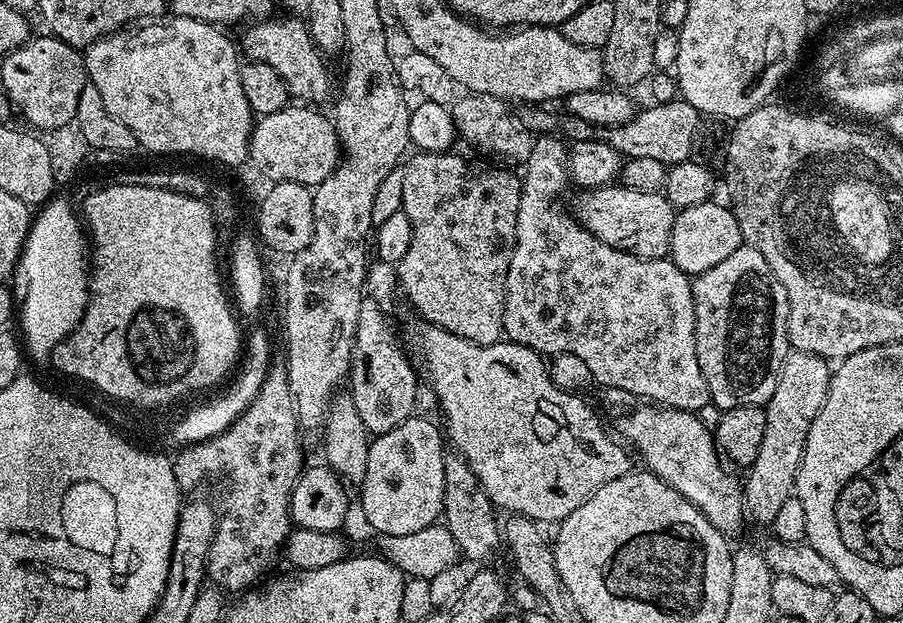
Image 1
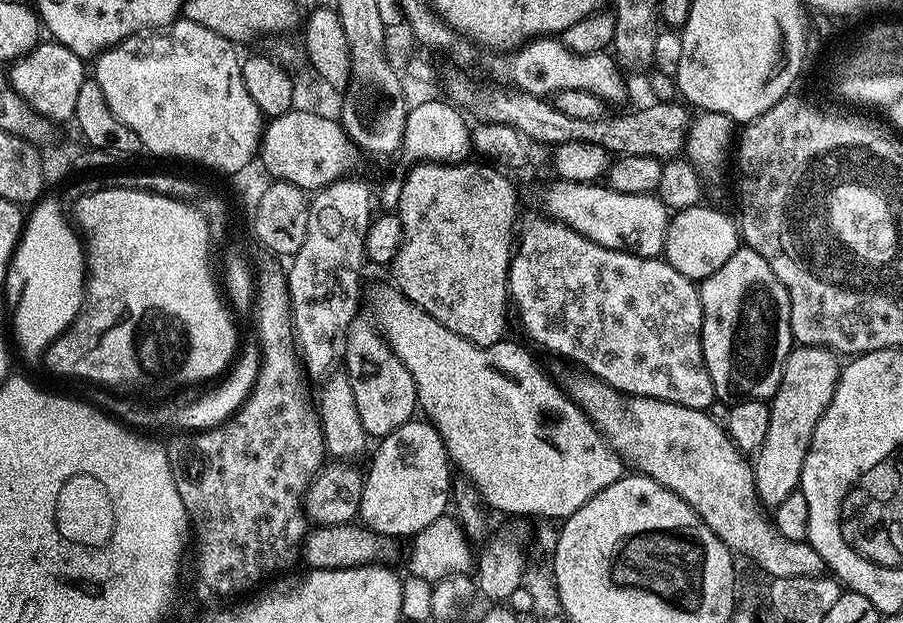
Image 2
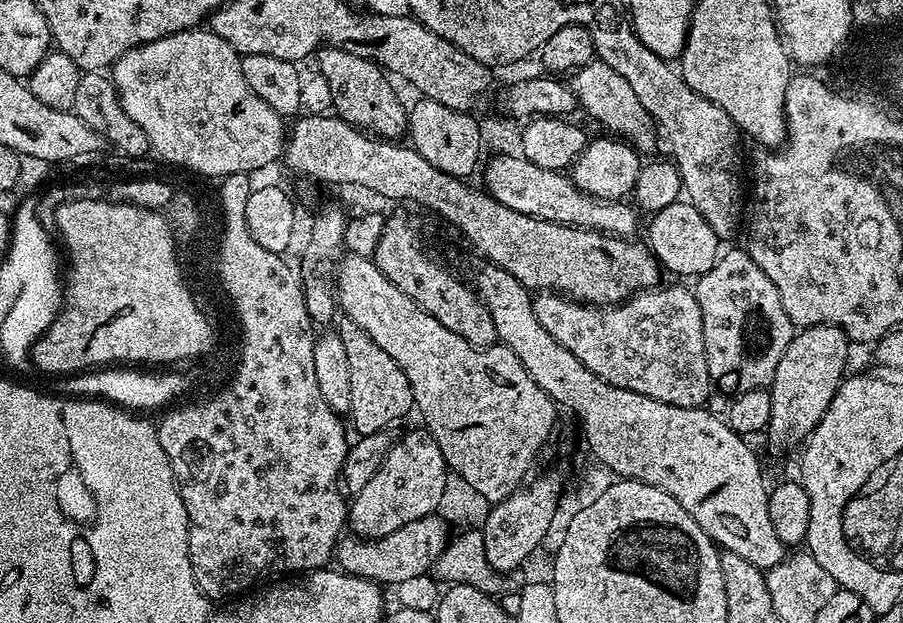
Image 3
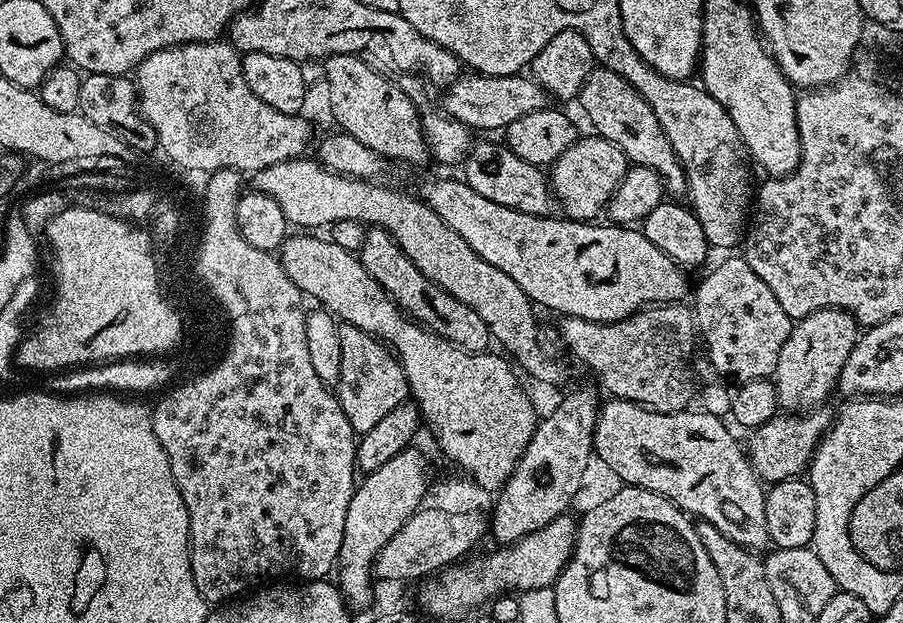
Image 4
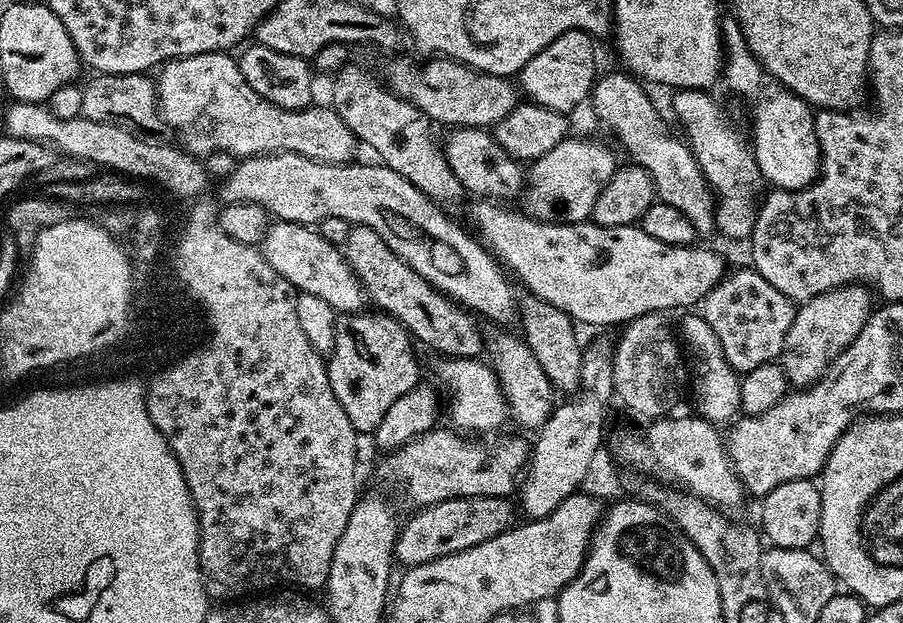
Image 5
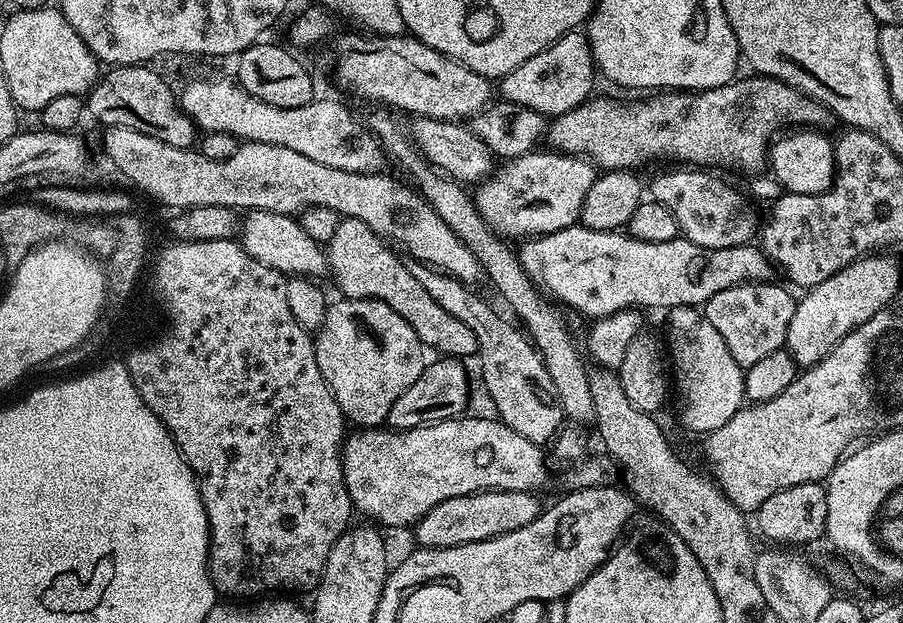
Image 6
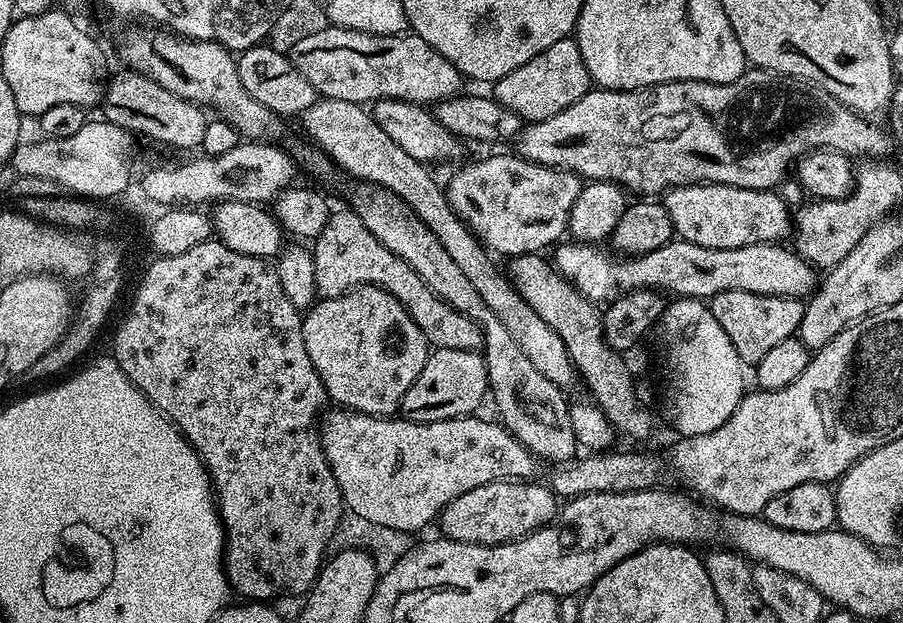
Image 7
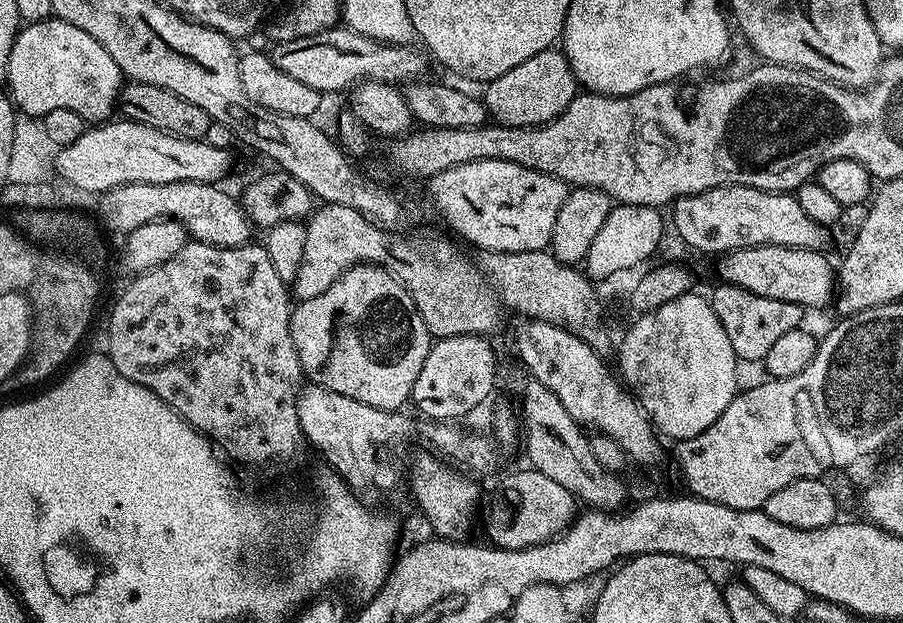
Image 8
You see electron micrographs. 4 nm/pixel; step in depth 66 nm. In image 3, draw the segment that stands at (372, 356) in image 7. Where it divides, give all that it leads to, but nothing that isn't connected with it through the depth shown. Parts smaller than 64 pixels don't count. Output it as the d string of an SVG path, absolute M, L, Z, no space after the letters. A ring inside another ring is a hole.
M349 327L347 331L345 348L350 362L350 406L347 415L352 418L351 431L359 437L391 429L395 420L413 411L410 382L404 371L365 332L354 327Z

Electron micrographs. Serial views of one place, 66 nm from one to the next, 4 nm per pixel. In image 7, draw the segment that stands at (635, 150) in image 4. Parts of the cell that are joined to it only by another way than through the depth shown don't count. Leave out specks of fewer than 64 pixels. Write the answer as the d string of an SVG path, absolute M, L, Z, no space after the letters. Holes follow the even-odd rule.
M687 184L663 193L662 203L670 214L672 231L679 239L714 250L738 246L774 244L791 233L794 220L779 191L767 188L739 188L725 184Z

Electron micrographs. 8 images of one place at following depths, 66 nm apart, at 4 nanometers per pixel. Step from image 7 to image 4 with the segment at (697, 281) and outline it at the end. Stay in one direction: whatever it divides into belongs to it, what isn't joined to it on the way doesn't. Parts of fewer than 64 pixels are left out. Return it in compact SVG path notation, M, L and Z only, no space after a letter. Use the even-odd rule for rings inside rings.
M460 178L428 180L421 186L418 196L430 206L430 210L434 210L434 214L438 214L438 218L442 218L442 222L446 222L446 226L450 226L450 230L454 230L454 234L462 238L462 242L466 242L466 246L470 246L470 250L474 250L474 254L478 254L478 258L490 262L490 266L498 266L502 274L510 274L533 305L561 312L561 317L577 316L590 322L609 324L632 316L642 308L675 304L683 301L687 292L689 295L690 284L688 288L688 276L684 273L687 271L658 250L658 246L635 227L526 214L510 206L498 206L498 202L490 202L490 198L482 198L482 194L470 190Z

